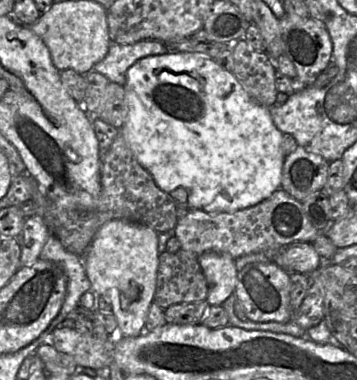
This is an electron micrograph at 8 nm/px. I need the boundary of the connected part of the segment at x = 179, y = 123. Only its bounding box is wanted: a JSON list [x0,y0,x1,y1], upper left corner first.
[119,51,284,213]

